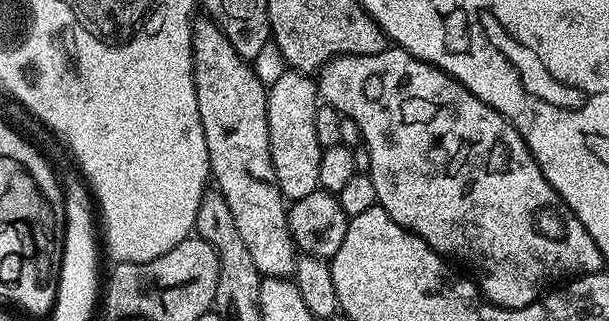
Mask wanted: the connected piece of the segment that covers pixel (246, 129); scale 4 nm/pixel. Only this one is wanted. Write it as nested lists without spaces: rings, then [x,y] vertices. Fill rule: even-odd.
[[[198,17],[194,19],[194,40],[192,41],[192,53],[194,54],[194,88],[196,89],[196,105],[198,106],[198,126],[200,128],[200,139],[201,139],[201,142],[204,144],[205,158],[206,158],[206,155],[208,158],[210,158],[210,171],[211,172],[209,171],[209,174],[212,176],[212,179],[213,179],[212,174],[214,174],[214,179],[216,182],[218,182],[218,183],[215,183],[217,190],[222,192],[224,201],[228,201],[228,209],[232,209],[232,217],[236,221],[236,229],[238,232],[240,232],[241,239],[244,240],[244,246],[246,246],[247,249],[250,251],[251,256],[252,256],[252,261],[254,264],[256,264],[256,269],[258,270],[258,272],[261,273],[261,275],[264,276],[265,278],[285,279],[287,277],[293,276],[294,266],[298,264],[299,252],[295,248],[294,239],[290,235],[290,230],[288,229],[288,221],[286,220],[288,203],[282,194],[280,185],[276,181],[276,169],[272,169],[272,153],[270,152],[270,146],[268,145],[268,109],[266,108],[266,92],[268,90],[268,87],[261,83],[260,78],[258,78],[258,76],[254,72],[253,66],[251,66],[251,64],[247,62],[247,60],[242,59],[240,57],[240,53],[236,53],[236,49],[232,49],[232,41],[228,41],[228,37],[224,37],[224,33],[222,32],[221,29],[218,28],[218,24],[215,23],[214,20],[209,17]]]

